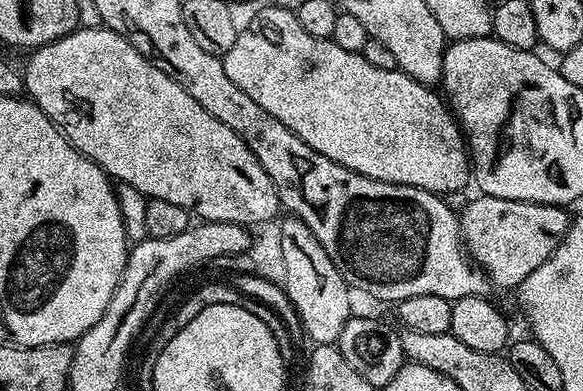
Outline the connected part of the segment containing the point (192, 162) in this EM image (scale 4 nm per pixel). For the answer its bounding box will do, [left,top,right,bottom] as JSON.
[22,27,281,227]

